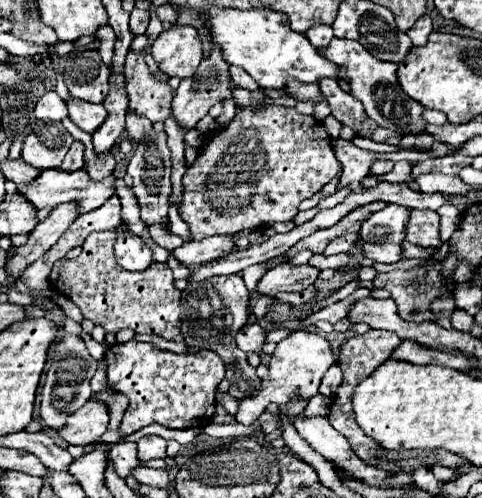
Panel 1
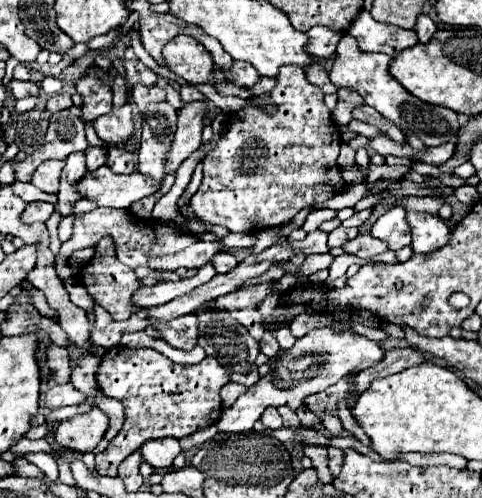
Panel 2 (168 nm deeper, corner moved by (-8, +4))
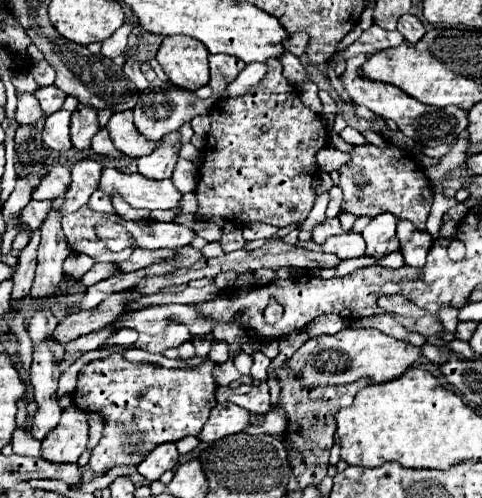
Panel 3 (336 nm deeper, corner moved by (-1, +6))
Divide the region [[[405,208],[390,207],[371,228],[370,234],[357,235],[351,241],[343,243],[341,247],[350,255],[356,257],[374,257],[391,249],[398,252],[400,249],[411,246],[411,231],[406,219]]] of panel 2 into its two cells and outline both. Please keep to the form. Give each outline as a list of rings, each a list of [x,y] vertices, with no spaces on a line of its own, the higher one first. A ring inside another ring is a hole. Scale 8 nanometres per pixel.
[[[390,207],[371,228],[370,235],[379,239],[388,246],[388,250],[398,252],[400,249],[411,246],[411,231],[406,219],[405,208]]]
[[[368,233],[357,235],[351,241],[343,243],[341,248],[346,251],[345,253],[362,257],[364,260],[388,251],[388,246],[385,246],[384,242],[380,242],[379,239],[373,238]]]

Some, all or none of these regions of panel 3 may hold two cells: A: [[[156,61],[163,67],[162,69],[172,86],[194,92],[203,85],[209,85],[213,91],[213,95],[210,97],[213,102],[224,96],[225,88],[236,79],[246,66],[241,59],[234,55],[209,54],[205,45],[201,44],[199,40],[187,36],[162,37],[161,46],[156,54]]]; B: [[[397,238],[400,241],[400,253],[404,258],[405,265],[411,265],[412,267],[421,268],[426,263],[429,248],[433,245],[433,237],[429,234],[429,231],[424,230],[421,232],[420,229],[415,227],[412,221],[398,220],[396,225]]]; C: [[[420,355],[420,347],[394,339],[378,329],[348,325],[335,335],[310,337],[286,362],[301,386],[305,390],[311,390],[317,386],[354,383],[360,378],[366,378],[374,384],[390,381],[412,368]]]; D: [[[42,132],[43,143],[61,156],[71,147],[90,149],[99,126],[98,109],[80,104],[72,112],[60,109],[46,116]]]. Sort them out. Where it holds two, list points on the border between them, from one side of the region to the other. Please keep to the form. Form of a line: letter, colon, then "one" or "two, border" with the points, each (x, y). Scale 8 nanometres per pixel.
A: two, border (210, 54), (207, 57), (209, 65), (208, 84)
B: one
C: one
D: two, border (72, 112), (69, 125), (69, 139), (72, 145)

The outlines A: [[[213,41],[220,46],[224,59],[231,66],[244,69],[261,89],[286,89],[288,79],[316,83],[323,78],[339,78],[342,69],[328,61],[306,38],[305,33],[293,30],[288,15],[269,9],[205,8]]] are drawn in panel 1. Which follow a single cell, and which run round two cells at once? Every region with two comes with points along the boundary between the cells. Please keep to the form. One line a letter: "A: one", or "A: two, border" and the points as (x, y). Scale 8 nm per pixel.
A: one

